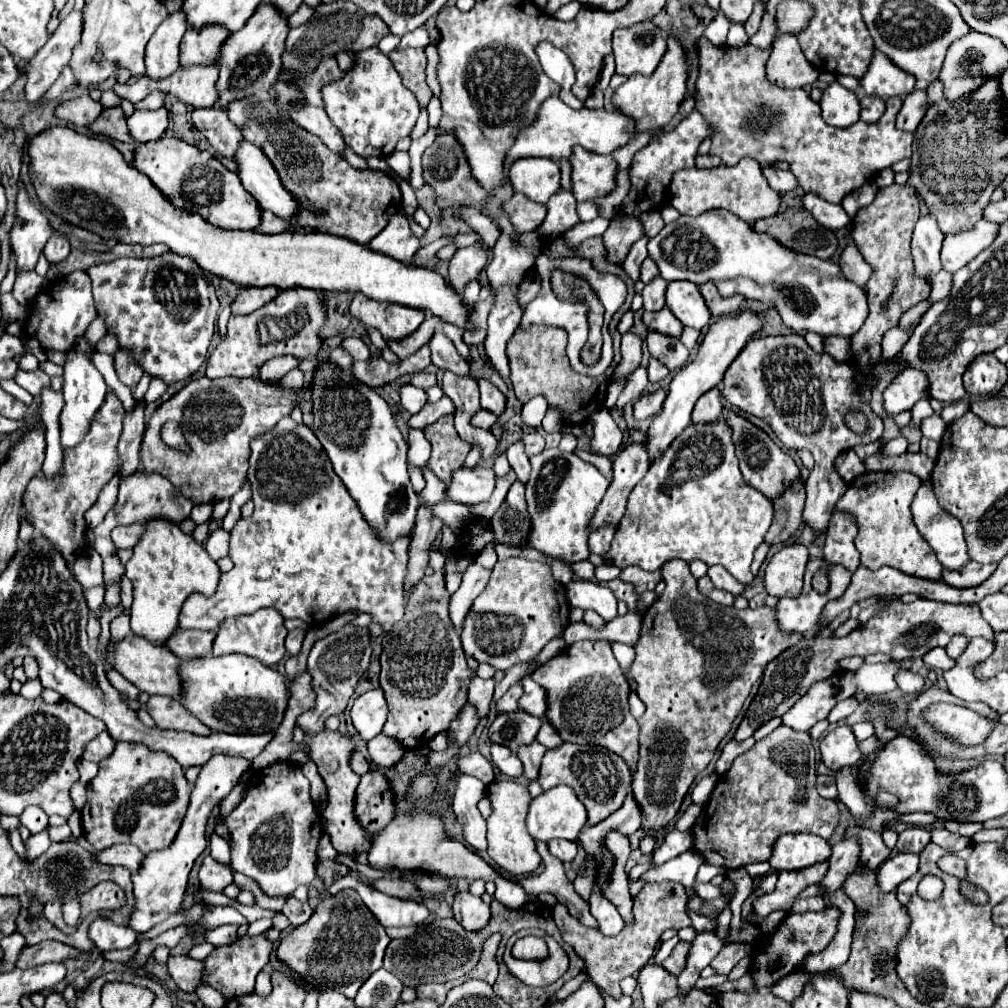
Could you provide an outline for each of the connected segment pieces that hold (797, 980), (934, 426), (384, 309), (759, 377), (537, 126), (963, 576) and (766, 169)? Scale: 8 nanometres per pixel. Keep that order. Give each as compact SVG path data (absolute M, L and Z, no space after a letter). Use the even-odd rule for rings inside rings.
M796 971L788 977L784 977L778 985L774 985L774 995L778 995L784 1001L794 1001L798 995L802 995L804 985L812 979L812 973L808 971Z
M930 415L930 417L922 419L922 423L920 423L922 435L928 437L928 439L934 439L934 441L940 441L942 439L944 429L946 429L946 423L942 421L940 415Z
M354 295L350 313L354 319L380 329L382 337L388 341L410 335L424 321L424 311L414 311L398 303L374 303L364 295Z
M792 333L752 339L732 361L722 379L722 397L730 405L762 419L782 445L808 449L812 453L814 467L806 483L806 507L802 519L814 531L826 531L832 509L842 497L842 491L846 491L846 483L834 473L834 459L856 443L866 445L878 441L884 431L882 419L862 401L860 389L854 383L854 373L850 363L838 363L826 353L816 353L808 347L804 335ZM850 409L860 409L868 417L870 431L866 435L856 435L844 425L844 415Z
M558 97L546 99L546 103L538 111L538 119L524 129L524 135L516 137L516 143L508 151L506 163L520 157L550 157L558 161L560 157L570 157L574 145L582 145L584 149L598 153L598 155L612 155L620 147L624 147L636 131L636 123L632 117L624 115L622 111L606 111L606 109L588 109L582 107L580 111L570 109Z
M968 561L958 571L942 567L942 581L952 585L952 587L974 587L982 581L986 581L988 575L994 573L994 567L996 567L996 563L982 565L982 563L976 563L976 561Z
M764 165L762 167L762 173L768 181L768 185L780 193L784 191L792 191L794 187L798 187L798 181L796 177L792 175L792 171L782 171L782 169L776 169L776 165Z

